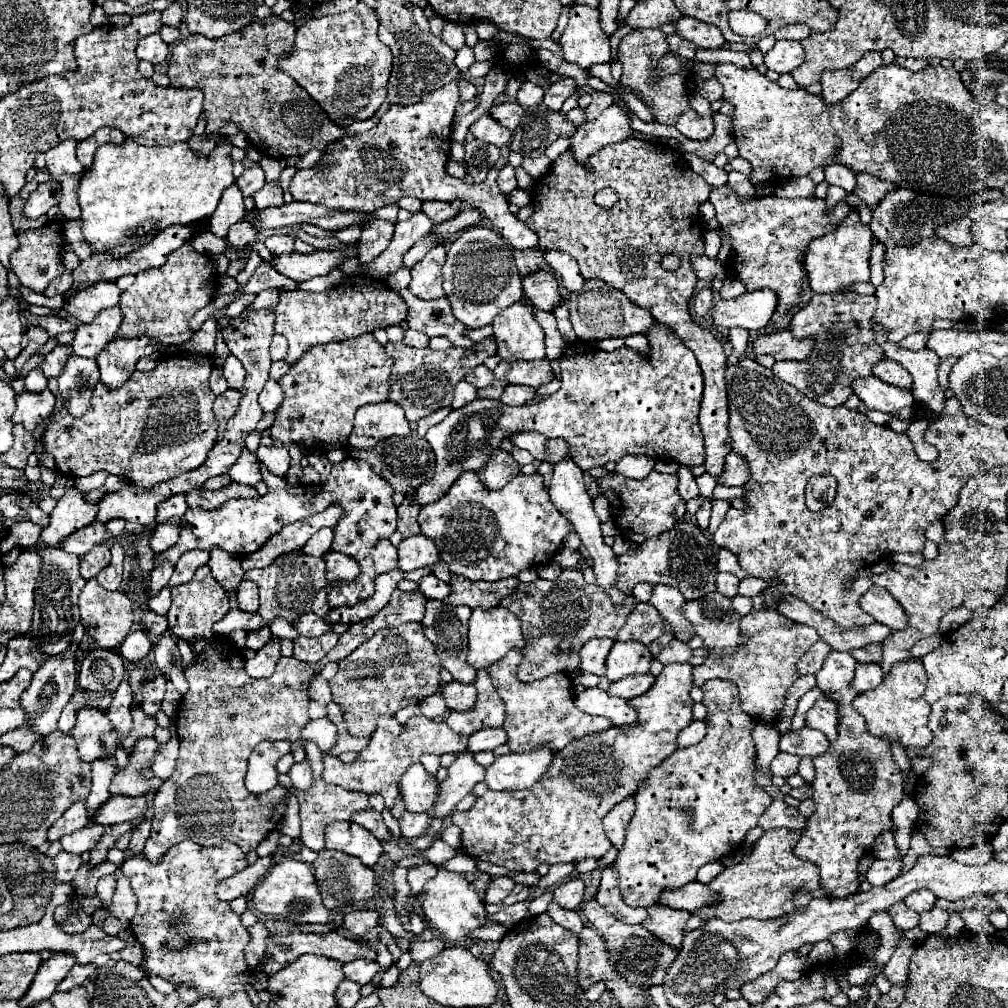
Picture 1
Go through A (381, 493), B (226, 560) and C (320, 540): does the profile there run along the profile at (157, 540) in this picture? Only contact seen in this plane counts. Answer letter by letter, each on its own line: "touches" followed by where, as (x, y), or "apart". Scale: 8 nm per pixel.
A: touches (176, 541)
B: apart
C: apart

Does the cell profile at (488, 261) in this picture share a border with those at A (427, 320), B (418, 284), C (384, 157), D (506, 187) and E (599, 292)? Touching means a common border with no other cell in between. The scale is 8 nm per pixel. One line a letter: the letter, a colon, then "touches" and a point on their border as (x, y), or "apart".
A: touches (453, 314)
B: touches (441, 270)
C: touches (501, 235)
D: apart
E: apart

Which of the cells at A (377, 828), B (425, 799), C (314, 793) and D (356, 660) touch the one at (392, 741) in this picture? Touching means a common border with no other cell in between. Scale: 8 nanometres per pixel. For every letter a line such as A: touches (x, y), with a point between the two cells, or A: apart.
A: touches (386, 825)
B: touches (402, 775)
C: touches (344, 787)
D: touches (378, 720)

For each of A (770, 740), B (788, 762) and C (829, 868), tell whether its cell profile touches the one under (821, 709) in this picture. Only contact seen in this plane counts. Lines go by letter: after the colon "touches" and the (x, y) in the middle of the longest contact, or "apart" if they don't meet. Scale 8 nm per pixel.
A: apart
B: apart
C: touches (836, 714)

